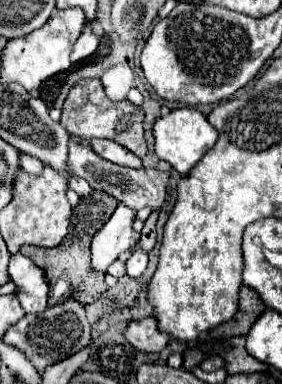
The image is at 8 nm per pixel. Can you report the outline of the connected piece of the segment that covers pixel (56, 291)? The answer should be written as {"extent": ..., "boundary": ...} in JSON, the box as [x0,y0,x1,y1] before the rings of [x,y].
{"extent":[21,191,119,305],"boundary":[[[95,191],[87,199],[83,197],[79,201],[79,205],[73,209],[71,231],[63,239],[61,245],[57,245],[53,249],[35,247],[35,245],[23,245],[21,247],[21,253],[45,271],[45,277],[49,281],[49,305],[57,305],[57,303],[61,303],[61,299],[73,297],[75,293],[77,293],[77,299],[87,305],[87,303],[93,303],[107,289],[103,275],[93,275],[93,271],[91,271],[89,245],[91,245],[93,235],[107,223],[107,219],[111,217],[111,213],[115,211],[117,205],[119,203],[111,195],[107,195],[103,191]]]}

